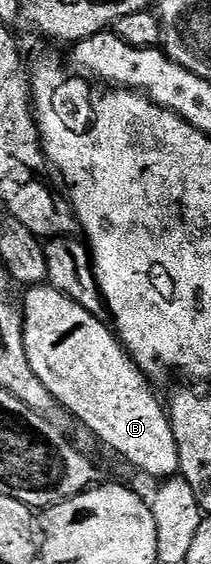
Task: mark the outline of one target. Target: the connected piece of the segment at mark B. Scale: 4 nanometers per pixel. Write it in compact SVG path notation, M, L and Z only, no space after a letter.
M49 283L35 284L25 289L26 297L20 303L20 315L22 317L22 334L24 336L24 350L28 354L28 362L32 366L32 370L36 374L36 378L40 378L40 382L44 382L44 386L48 386L48 390L55 398L58 399L59 405L63 409L66 408L91 432L94 436L99 436L112 451L118 456L123 456L128 463L134 468L139 468L142 472L147 472L150 476L160 476L159 478L173 477L178 472L178 447L176 446L176 438L174 437L174 426L168 415L167 409L160 401L154 397L150 390L150 383L144 374L139 371L137 365L130 358L129 352L122 346L122 341L112 331L111 325L105 319L88 314L88 310L84 310L84 306L76 306L76 302L72 302L72 298L68 298L64 294L60 294L60 290L51 288Z

